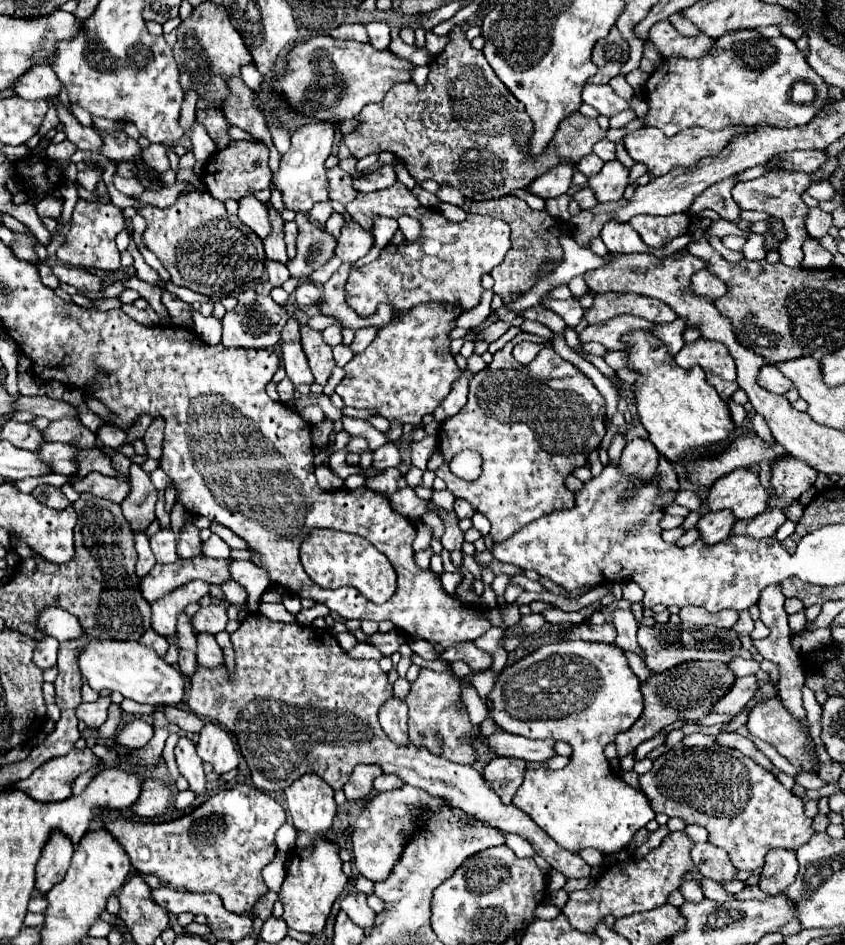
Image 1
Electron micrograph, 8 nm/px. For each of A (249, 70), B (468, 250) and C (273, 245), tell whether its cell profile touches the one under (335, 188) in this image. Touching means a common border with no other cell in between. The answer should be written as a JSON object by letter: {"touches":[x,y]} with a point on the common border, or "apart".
{"A":"apart","B":{"touches":[352,200]},"C":"apart"}

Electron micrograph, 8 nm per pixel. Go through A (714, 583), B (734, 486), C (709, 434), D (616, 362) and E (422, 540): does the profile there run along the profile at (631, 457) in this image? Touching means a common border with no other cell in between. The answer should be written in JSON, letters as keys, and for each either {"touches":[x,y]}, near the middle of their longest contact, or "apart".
{"A":{"touches":[632,479]},"B":"apart","C":{"touches":[654,446]},"D":"apart","E":"apart"}

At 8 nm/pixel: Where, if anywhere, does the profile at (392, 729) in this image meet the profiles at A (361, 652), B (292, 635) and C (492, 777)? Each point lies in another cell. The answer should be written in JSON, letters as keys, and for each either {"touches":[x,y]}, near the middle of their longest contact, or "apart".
{"A":"apart","B":{"touches":[384,729]},"C":"apart"}

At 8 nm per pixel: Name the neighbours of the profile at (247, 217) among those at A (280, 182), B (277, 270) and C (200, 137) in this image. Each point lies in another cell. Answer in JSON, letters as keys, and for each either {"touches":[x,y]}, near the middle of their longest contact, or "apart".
{"A":"apart","B":"apart","C":"apart"}

